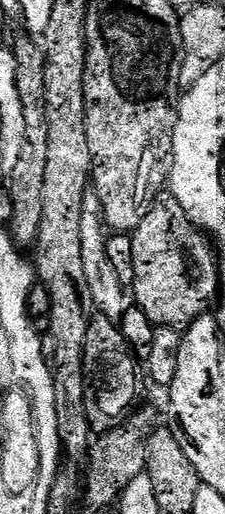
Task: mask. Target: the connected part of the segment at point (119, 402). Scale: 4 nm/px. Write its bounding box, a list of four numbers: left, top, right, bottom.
[84,313,140,435]

